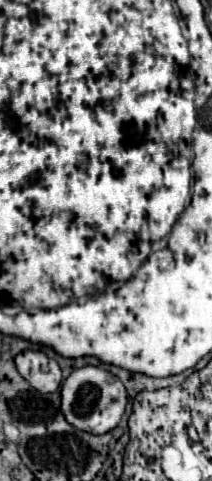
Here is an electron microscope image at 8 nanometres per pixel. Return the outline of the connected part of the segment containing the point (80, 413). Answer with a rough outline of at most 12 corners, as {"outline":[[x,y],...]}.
{"outline":[[76,368],[62,384],[62,412],[104,434],[126,408],[124,384],[104,368]]}

